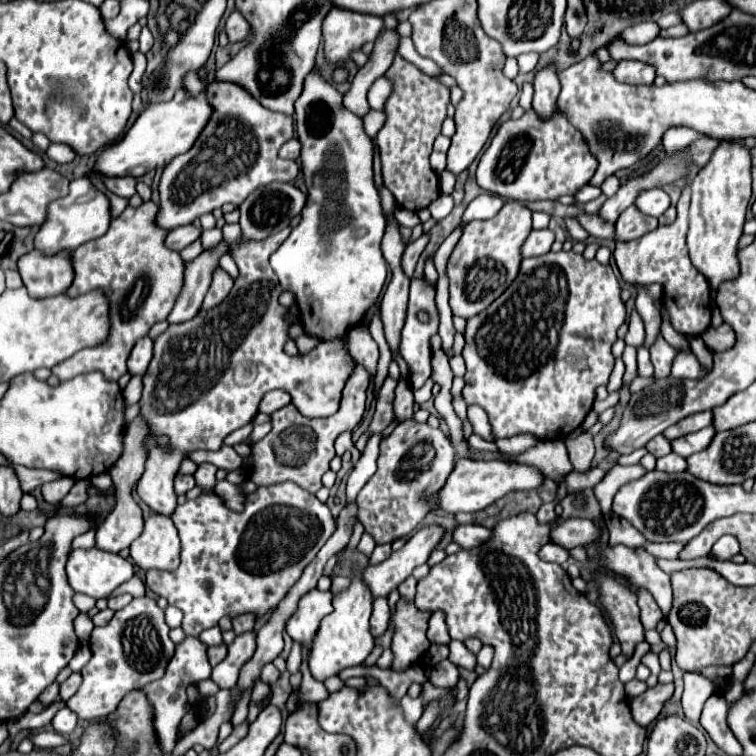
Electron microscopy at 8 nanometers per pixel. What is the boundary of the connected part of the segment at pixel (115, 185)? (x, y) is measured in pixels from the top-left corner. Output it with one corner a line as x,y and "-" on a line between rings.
116,177
116,179
110,179
110,181
104,181
106,189
110,189
112,193
126,197
126,199
130,199
136,193
136,183
138,181
132,179
132,177

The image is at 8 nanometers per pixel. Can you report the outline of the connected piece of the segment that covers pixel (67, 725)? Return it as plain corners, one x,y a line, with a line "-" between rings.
62,707
52,719
52,727
60,735
70,735
76,727
76,721
78,721
78,715
74,715
68,707

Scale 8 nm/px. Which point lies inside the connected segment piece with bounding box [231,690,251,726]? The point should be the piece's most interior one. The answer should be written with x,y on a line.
240,714

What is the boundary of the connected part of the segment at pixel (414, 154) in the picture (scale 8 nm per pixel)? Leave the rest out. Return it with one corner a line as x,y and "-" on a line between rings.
396,55
394,65
386,73
394,81
394,91
386,101
386,125
380,129
376,143
380,149
382,179
384,185
394,193
398,207
418,211
428,207
440,197
438,173
430,167
428,155
432,153
432,143
440,135
442,121
446,119
446,105
450,101
450,91
434,77
424,75
416,65
404,61

